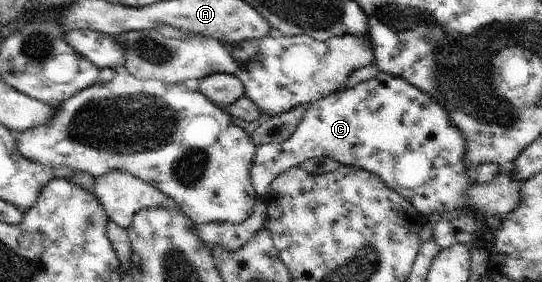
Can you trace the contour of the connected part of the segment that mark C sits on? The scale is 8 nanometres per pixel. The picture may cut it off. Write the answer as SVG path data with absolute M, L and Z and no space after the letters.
M380 71L373 79L314 101L305 110L302 122L298 123L294 134L287 141L279 145L268 143L257 147L250 174L254 190L261 198L267 193L269 184L285 170L300 166L314 157L328 157L342 165L361 168L379 176L392 190L409 200L422 216L441 214L452 209L472 211L479 224L478 238L487 242L493 239L493 232L498 228L502 217L478 215L467 204L466 192L476 182L476 176L470 175L466 170L466 149L462 133L453 125L442 105L403 78Z

